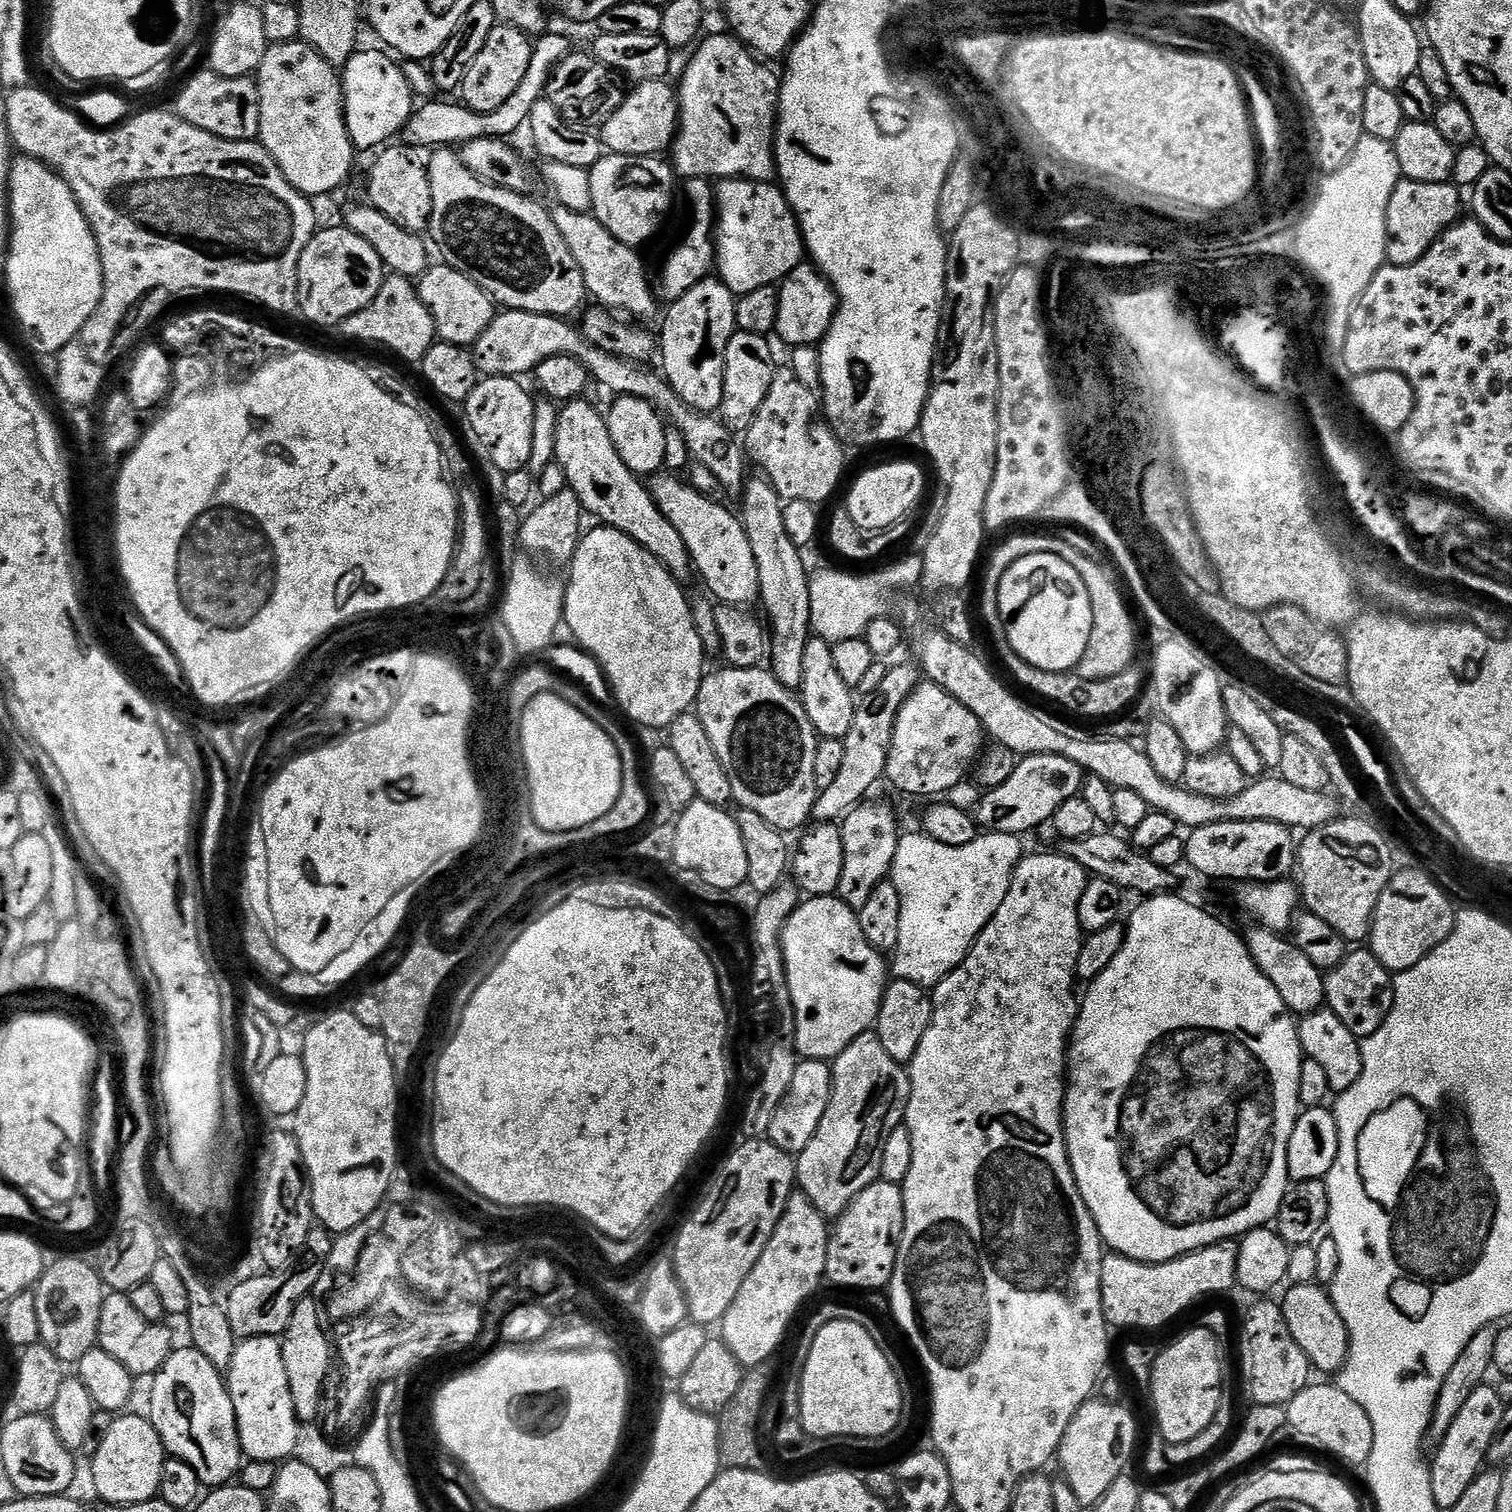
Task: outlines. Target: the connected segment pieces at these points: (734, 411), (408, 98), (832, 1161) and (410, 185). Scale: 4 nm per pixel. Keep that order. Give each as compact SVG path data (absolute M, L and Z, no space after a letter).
M737 330L726 346L724 389L718 416L733 434L747 433L762 402L766 402L766 394L770 394L770 382L774 382L778 365L772 357L772 348L768 342L765 337L758 334L746 334Z
M358 50L342 65L344 117L352 147L356 150L379 149L391 141L388 140L391 136L399 137L414 111L414 95L404 77L403 67L387 51L379 51Z
M875 1031L863 1032L832 1064L832 1097L830 1106L826 1106L826 1114L822 1114L822 1122L818 1122L818 1130L814 1138L810 1138L810 1146L795 1157L796 1183L799 1191L826 1218L835 1218L843 1214L846 1206L866 1190L875 1180L880 1179L882 1166L882 1146L886 1146L886 1138L890 1138L890 1130L904 1124L904 1112L908 1108L910 1098L910 1082L908 1070L890 1054L886 1054L886 1046L876 1036Z
M404 146L392 147L385 147L379 153L381 156L373 162L372 169L368 172L367 203L386 214L390 222L398 222L398 226L417 234L427 233L432 223L432 199L425 157L416 153L419 151Z

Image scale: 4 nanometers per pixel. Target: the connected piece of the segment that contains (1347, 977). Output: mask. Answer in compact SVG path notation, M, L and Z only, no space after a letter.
M1356 946L1338 962L1338 966L1327 969L1324 977L1324 998L1328 1011L1333 1012L1354 1035L1361 1038L1374 1034L1390 1014L1392 1005L1393 973L1367 947Z

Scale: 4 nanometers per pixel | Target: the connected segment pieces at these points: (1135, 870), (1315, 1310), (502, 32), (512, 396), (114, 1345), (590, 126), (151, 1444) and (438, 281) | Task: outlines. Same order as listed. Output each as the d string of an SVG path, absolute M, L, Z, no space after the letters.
M1097 830L1091 836L1081 840L1066 840L1062 844L1063 855L1071 860L1077 860L1093 877L1114 882L1125 893L1141 892L1141 897L1147 898L1169 891L1173 873L1162 866L1154 866L1151 855L1132 847L1127 839L1115 836L1112 830Z
M1319 1283L1294 1284L1282 1299L1284 1324L1290 1330L1290 1338L1298 1342L1302 1354L1317 1373L1339 1373L1348 1357L1348 1331L1338 1314L1331 1295Z
M497 23L494 30L490 30L490 38L486 38L486 46L482 46L478 58L470 66L463 84L458 89L459 99L464 107L472 112L493 112L522 86L522 78L530 70L533 41L529 33L519 32L506 23Z
M490 376L481 379L462 405L464 416L468 419L468 428L474 439L480 443L483 455L494 462L504 473L523 472L530 462L530 450L534 450L534 410L536 400L523 388L519 379L511 376Z
M109 1291L102 1302L102 1318L98 1318L98 1347L106 1350L113 1358L118 1358L122 1366L135 1376L149 1377L166 1363L174 1349L172 1336L164 1329L163 1323L155 1324L138 1314L134 1306L122 1292Z
M573 51L553 72L546 98L558 110L566 123L584 130L596 130L607 122L622 106L626 95L623 83L616 84L617 77L596 61L595 56Z
M120 1414L113 1419L110 1430L106 1430L106 1438L102 1438L102 1446L98 1446L98 1454L90 1458L92 1484L108 1506L137 1504L155 1500L160 1495L162 1466L166 1459L164 1443L151 1419L128 1415Z
M443 262L433 263L428 271L419 277L416 289L426 310L430 310L434 318L437 337L443 343L456 344L459 348L474 346L498 314L496 301L486 294L486 290L482 290L482 286Z

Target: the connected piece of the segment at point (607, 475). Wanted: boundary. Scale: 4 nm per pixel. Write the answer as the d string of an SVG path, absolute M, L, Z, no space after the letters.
M584 398L570 400L559 409L555 463L562 466L567 487L571 488L574 494L578 494L580 504L589 517L597 516L600 519L597 521L601 525L616 528L622 534L634 538L634 542L638 542L638 546L642 546L650 554L654 554L658 558L658 562L662 562L662 566L666 566L666 570L674 579L681 582L687 581L687 576L693 575L694 569L690 554L686 550L686 542L682 542L682 534L678 534L678 530L674 530L674 526L670 526L670 522L666 522L662 510L658 510L658 506L652 501L651 491L646 487L645 481L641 477L635 476L626 466L626 462L622 462L622 458L618 458L618 450L614 450L614 442L610 438L608 421L602 415L601 409L599 412L594 405L587 404L586 401L587 399Z

